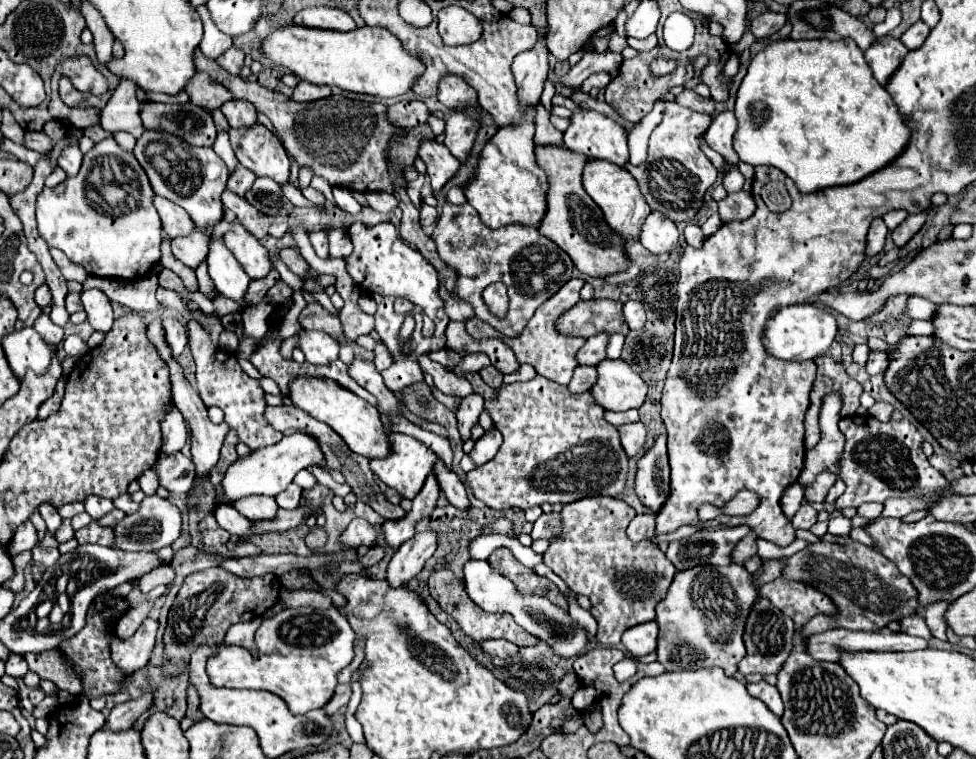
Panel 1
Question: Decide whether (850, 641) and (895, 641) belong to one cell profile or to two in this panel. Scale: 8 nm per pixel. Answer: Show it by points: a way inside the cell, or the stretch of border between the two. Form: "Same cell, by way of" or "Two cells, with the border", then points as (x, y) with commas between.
Same cell, by way of (872, 641)

